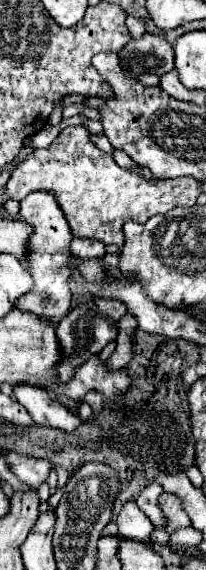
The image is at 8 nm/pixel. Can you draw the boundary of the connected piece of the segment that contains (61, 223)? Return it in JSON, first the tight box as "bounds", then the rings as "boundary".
{"bounds":[18,192,72,322],"boundary":[[[32,192],[20,200],[20,216],[34,226],[32,234],[32,248],[34,252],[28,252],[28,260],[24,266],[30,270],[34,278],[34,290],[22,296],[18,300],[18,308],[38,314],[42,318],[60,322],[62,316],[70,310],[70,288],[68,288],[68,260],[70,260],[70,242],[72,242],[72,230],[68,226],[68,220],[52,192]]]}

